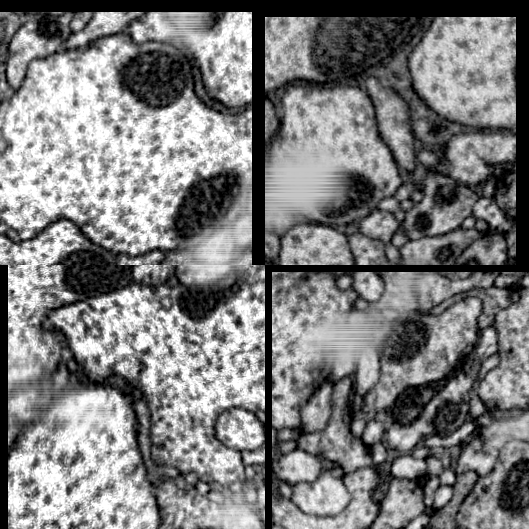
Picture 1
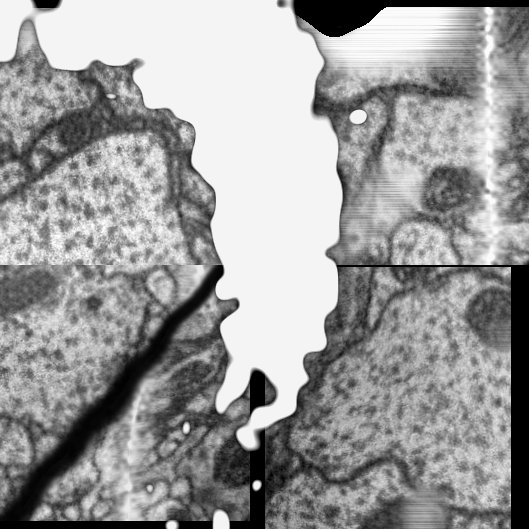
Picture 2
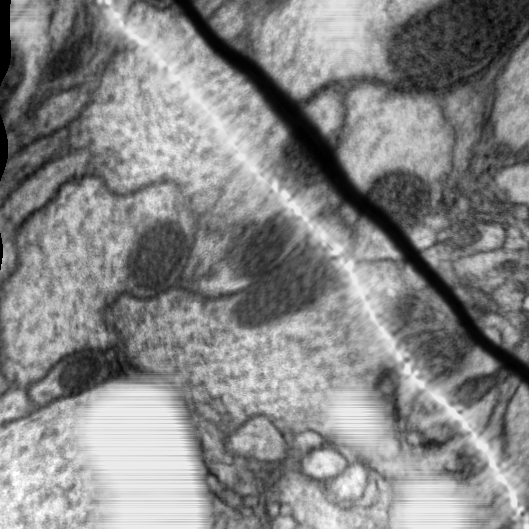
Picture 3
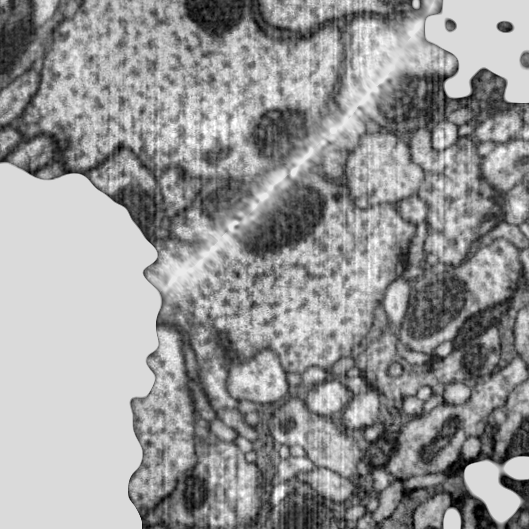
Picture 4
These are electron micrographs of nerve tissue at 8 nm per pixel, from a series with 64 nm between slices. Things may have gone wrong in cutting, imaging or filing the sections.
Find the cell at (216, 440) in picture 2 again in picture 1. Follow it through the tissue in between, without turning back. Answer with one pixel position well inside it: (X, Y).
(510, 511)

